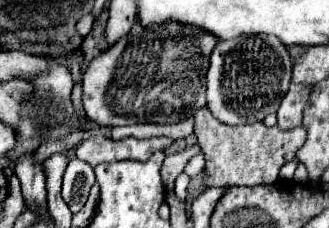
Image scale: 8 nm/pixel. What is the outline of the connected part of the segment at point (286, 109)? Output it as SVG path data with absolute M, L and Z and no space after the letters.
M291 84L287 96L283 98L279 110L277 110L277 118L279 118L279 128L281 130L291 130L301 126L303 120L303 108L307 104L311 88L309 86L295 86Z

